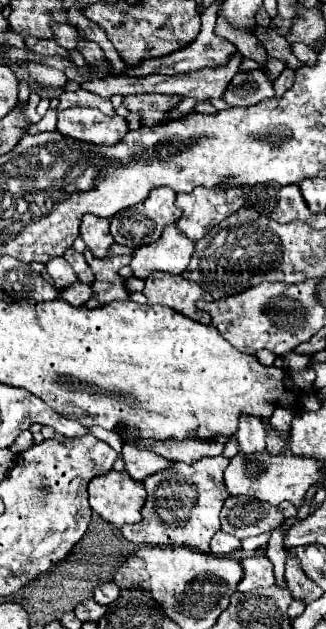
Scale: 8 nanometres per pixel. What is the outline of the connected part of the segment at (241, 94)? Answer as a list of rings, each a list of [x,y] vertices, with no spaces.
[[[257,68],[251,72],[237,72],[231,80],[227,92],[223,94],[223,100],[231,106],[253,106],[261,100],[273,98],[273,82],[269,82],[267,74]]]

